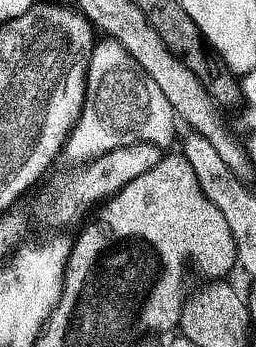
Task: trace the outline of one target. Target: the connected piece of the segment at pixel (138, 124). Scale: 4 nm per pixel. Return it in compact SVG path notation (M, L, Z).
M110 42L104 43L106 44L102 45L101 43L97 47L96 59L93 59L90 63L87 82L87 102L84 113L68 138L64 151L65 159L68 158L70 160L69 163L75 165L91 163L93 160L106 155L106 153L146 141L145 129L150 122L151 102L155 100L151 90L152 84L144 83L143 73L129 63L130 57L123 48L115 46Z

